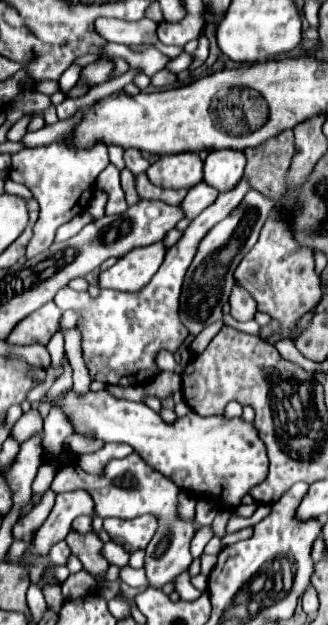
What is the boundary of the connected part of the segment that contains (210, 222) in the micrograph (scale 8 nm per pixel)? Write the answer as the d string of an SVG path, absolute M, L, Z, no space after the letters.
M242 179L230 193L220 193L210 207L206 207L198 217L194 217L188 229L182 233L180 241L166 251L164 263L160 265L152 281L146 285L146 289L138 293L118 293L118 291L102 289L96 298L90 297L88 293L72 291L70 287L64 287L56 293L54 303L62 311L66 309L82 311L78 329L82 333L84 361L94 381L126 387L126 385L140 385L140 383L144 385L146 381L158 375L154 363L156 353L160 349L168 349L170 353L174 353L188 335L188 329L180 321L178 307L180 307L182 281L194 259L196 247L218 221L222 221L234 207L238 207L238 203L244 199L248 191L250 185L246 185L246 179Z

